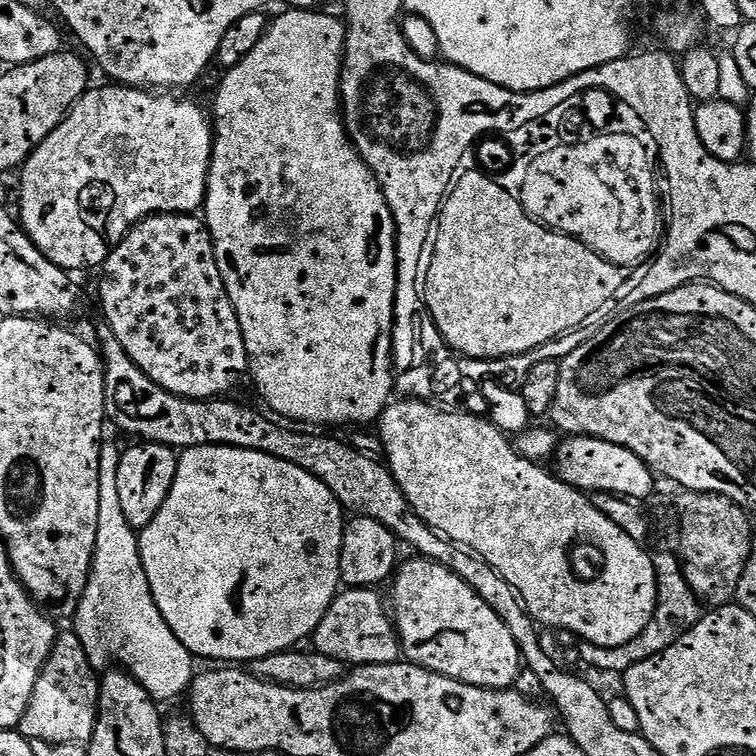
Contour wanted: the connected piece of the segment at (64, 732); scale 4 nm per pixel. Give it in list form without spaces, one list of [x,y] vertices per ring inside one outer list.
[[[68,630],[65,636],[64,633],[57,635],[52,657],[40,671],[30,706],[20,723],[20,735],[33,742],[41,740],[45,746],[68,742],[88,744],[96,729],[100,685],[97,669],[86,658],[86,650],[82,650],[82,642],[76,637],[75,631]]]

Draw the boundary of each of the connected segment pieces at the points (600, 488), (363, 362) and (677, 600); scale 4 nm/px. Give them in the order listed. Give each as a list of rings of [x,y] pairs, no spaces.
[[[574,436],[557,447],[554,457],[555,475],[566,481],[572,488],[589,494],[609,492],[633,502],[644,502],[652,492],[654,473],[644,460],[617,444],[605,440],[594,440],[591,436]]]
[[[284,10],[284,13],[282,13],[282,14],[281,14],[281,16],[280,16],[280,17],[278,17],[278,18],[277,18],[277,20],[276,20],[276,21],[274,21],[274,22],[273,22],[273,24],[272,24],[272,21],[271,21],[271,23],[269,23],[269,24],[268,24],[268,25],[267,25],[267,27],[265,27],[265,29],[264,29],[264,36],[263,36],[263,37],[261,37],[261,39],[260,39],[260,41],[259,41],[259,42],[258,42],[258,43],[256,43],[256,45],[255,45],[255,46],[254,46],[254,48],[253,48],[253,49],[252,49],[252,50],[250,50],[250,54],[246,54],[246,55],[245,55],[245,56],[244,56],[244,57],[243,57],[243,58],[241,58],[241,59],[240,59],[240,60],[239,60],[239,61],[238,61],[238,62],[237,62],[237,64],[235,64],[235,66],[234,66],[234,67],[233,67],[233,68],[230,68],[230,69],[227,69],[227,71],[225,71],[225,72],[224,72],[224,73],[223,73],[223,75],[224,75],[224,81],[222,81],[222,82],[221,82],[221,84],[220,84],[220,89],[218,89],[218,90],[217,90],[217,92],[216,92],[216,120],[215,120],[215,116],[214,116],[214,139],[213,139],[213,141],[212,141],[212,161],[211,161],[211,162],[210,162],[210,166],[209,166],[209,167],[208,167],[208,195],[207,195],[207,196],[205,196],[205,198],[204,198],[204,207],[203,207],[203,209],[202,209],[202,212],[203,212],[203,215],[204,215],[204,216],[205,216],[205,217],[206,217],[206,223],[207,223],[207,226],[208,226],[208,233],[210,233],[210,235],[211,235],[211,236],[212,236],[212,245],[213,245],[213,246],[214,246],[214,250],[215,250],[215,251],[216,251],[216,261],[217,261],[217,262],[218,262],[218,270],[219,270],[219,271],[220,271],[220,273],[221,273],[221,274],[222,274],[222,282],[223,282],[223,283],[224,283],[224,285],[225,285],[225,286],[226,286],[226,290],[227,290],[227,291],[228,291],[228,297],[229,297],[229,298],[230,298],[230,302],[231,302],[231,303],[232,303],[232,305],[233,305],[233,306],[234,306],[234,310],[235,310],[235,311],[236,311],[236,313],[237,313],[237,314],[238,314],[238,322],[239,322],[239,323],[240,323],[240,329],[241,329],[241,330],[242,330],[242,334],[243,334],[243,335],[244,335],[244,345],[245,345],[245,346],[246,346],[246,350],[247,350],[247,351],[248,351],[248,358],[249,358],[249,361],[250,361],[250,376],[253,376],[253,378],[254,378],[254,379],[256,379],[256,384],[257,384],[257,386],[258,386],[258,387],[260,387],[260,392],[261,392],[261,394],[262,394],[262,395],[264,395],[264,400],[265,400],[265,402],[266,402],[266,403],[268,403],[268,404],[269,404],[269,406],[270,406],[270,407],[272,407],[272,408],[273,408],[273,410],[274,410],[274,411],[276,411],[276,412],[277,412],[277,414],[278,414],[278,415],[280,415],[280,416],[285,416],[285,418],[286,418],[286,419],[288,419],[288,420],[301,420],[301,422],[302,422],[302,423],[304,423],[304,424],[364,424],[364,423],[366,423],[366,422],[367,422],[367,420],[372,420],[372,421],[375,421],[375,420],[376,420],[376,419],[377,419],[377,418],[378,418],[378,417],[380,417],[380,416],[381,416],[381,414],[382,414],[382,413],[384,413],[384,410],[385,410],[385,408],[387,408],[387,407],[388,407],[388,405],[389,405],[389,403],[390,403],[390,401],[391,401],[391,400],[392,400],[392,399],[393,399],[393,396],[392,396],[392,372],[393,372],[393,373],[394,373],[394,357],[393,357],[393,354],[392,354],[392,321],[393,321],[393,318],[392,318],[392,315],[393,315],[393,314],[394,314],[394,306],[395,306],[395,305],[396,305],[396,273],[397,273],[397,270],[396,270],[396,258],[397,258],[397,254],[396,254],[396,220],[395,220],[395,218],[394,218],[394,217],[392,217],[392,205],[391,205],[391,204],[389,204],[389,202],[388,202],[388,197],[387,197],[387,196],[385,196],[385,194],[384,194],[384,189],[383,189],[383,188],[381,188],[381,186],[380,186],[380,182],[379,182],[379,180],[377,180],[377,179],[376,179],[376,173],[375,173],[375,172],[373,172],[373,171],[372,171],[372,169],[371,169],[371,167],[369,167],[369,165],[368,165],[368,164],[367,164],[367,163],[366,163],[366,160],[365,160],[365,164],[364,164],[364,160],[363,160],[363,158],[362,158],[362,157],[360,157],[360,156],[359,156],[359,154],[358,154],[358,153],[356,153],[356,148],[355,148],[355,146],[354,146],[354,145],[352,145],[352,144],[351,144],[351,142],[350,142],[350,141],[348,141],[348,132],[347,132],[347,130],[346,130],[346,129],[344,129],[344,120],[343,120],[343,118],[342,118],[342,117],[340,117],[340,71],[342,71],[342,70],[343,70],[343,68],[344,68],[344,48],[345,48],[345,52],[346,52],[346,45],[347,45],[347,44],[348,44],[348,43],[349,43],[349,38],[348,38],[348,29],[347,29],[347,27],[346,27],[346,24],[345,24],[345,21],[344,21],[344,20],[343,20],[343,19],[341,19],[341,17],[340,17],[340,20],[339,20],[339,18],[338,18],[338,17],[336,17],[336,16],[327,16],[327,14],[326,14],[326,13],[327,13],[327,11],[324,11],[324,10]]]
[[[664,550],[651,553],[652,565],[655,568],[656,578],[656,610],[652,620],[647,624],[645,630],[626,644],[618,647],[598,647],[593,643],[579,641],[572,631],[562,631],[557,629],[554,636],[557,642],[564,648],[572,648],[578,645],[578,654],[581,660],[588,666],[600,672],[612,672],[617,676],[622,676],[639,662],[645,661],[646,658],[652,658],[655,654],[660,654],[682,637],[700,621],[705,614],[703,603],[692,593],[687,584],[683,567],[677,555],[670,551]]]

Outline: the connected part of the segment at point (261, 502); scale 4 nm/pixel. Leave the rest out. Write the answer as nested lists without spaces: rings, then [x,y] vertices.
[[[224,444],[198,445],[181,451],[176,465],[174,486],[162,502],[158,514],[145,528],[139,529],[140,557],[146,570],[146,579],[154,594],[154,602],[166,618],[170,630],[186,646],[193,657],[217,656],[220,662],[251,662],[260,656],[269,656],[275,652],[287,652],[295,649],[299,640],[304,640],[315,633],[322,622],[326,610],[338,595],[341,587],[339,558],[343,546],[346,512],[330,489],[312,473],[299,468],[290,461],[279,460],[268,453],[256,452],[254,449],[228,447]]]

